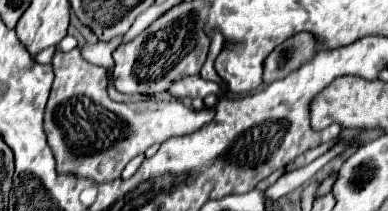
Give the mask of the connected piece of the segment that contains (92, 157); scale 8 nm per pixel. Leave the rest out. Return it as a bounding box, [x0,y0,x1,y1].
[45,50,215,182]

